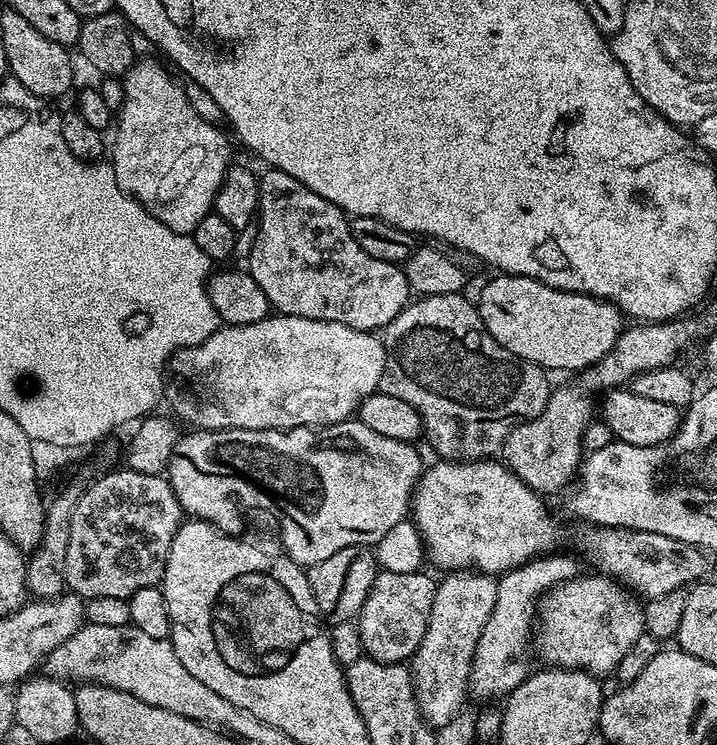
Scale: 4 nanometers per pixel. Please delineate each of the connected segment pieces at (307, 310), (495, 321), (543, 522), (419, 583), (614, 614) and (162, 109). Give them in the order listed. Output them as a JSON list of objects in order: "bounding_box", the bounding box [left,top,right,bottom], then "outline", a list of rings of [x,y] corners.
[{"bounding_box":[246,167,410,333],"outline":[[[269,167],[260,172],[260,202],[258,219],[255,221],[256,237],[248,252],[246,270],[262,286],[269,305],[285,316],[301,316],[311,320],[338,322],[354,330],[375,333],[383,330],[401,312],[410,300],[406,274],[399,264],[370,258],[352,233],[349,217],[334,202],[326,202],[314,190],[302,186],[298,178],[282,170]]]},{"bounding_box":[478,274,626,374],"outline":[[[496,274],[496,277],[480,292],[478,311],[486,330],[510,354],[522,358],[531,364],[539,364],[545,370],[565,368],[571,374],[579,373],[592,364],[597,364],[616,344],[625,327],[626,320],[619,308],[614,304],[597,300],[581,292],[558,290],[554,286],[546,286],[529,276],[509,276]]]},{"bounding_box":[410,458,560,574],"outline":[[[485,458],[483,460],[469,460],[467,462],[457,462],[455,460],[440,460],[423,469],[420,473],[420,481],[416,484],[416,489],[412,492],[412,502],[410,505],[410,520],[415,524],[420,532],[420,539],[424,542],[427,563],[433,564],[436,568],[441,568],[441,573],[463,572],[465,570],[475,570],[489,574],[503,574],[522,566],[526,562],[536,559],[537,556],[547,556],[557,551],[556,543],[560,540],[560,528],[556,525],[554,517],[548,513],[548,508],[543,504],[541,493],[532,491],[526,482],[517,478],[515,472],[508,471],[508,468],[496,458]]]},{"bounding_box":[358,571,437,664],"outline":[[[377,571],[358,617],[360,641],[367,659],[383,664],[404,664],[416,651],[426,632],[437,586],[437,581],[431,580],[426,572],[394,574]]]},{"bounding_box":[534,574,645,677],"outline":[[[591,574],[592,576],[577,575],[576,579],[568,580],[565,584],[559,584],[558,587],[545,592],[538,601],[538,631],[534,636],[534,656],[541,661],[544,666],[554,668],[576,668],[580,672],[591,672],[593,676],[603,677],[603,672],[608,674],[615,673],[616,667],[622,662],[622,654],[626,654],[626,650],[630,650],[630,646],[634,646],[634,642],[638,642],[638,638],[645,635],[644,631],[644,604],[633,593],[629,592],[624,585],[619,584],[617,580],[612,580],[609,576],[601,576],[599,574]]]},{"bounding_box":[110,58,230,234],"outline":[[[143,58],[137,59],[135,63],[129,67],[128,71],[124,73],[122,77],[122,83],[124,86],[124,99],[120,101],[118,111],[114,116],[114,128],[116,124],[116,137],[110,140],[110,152],[112,148],[112,157],[110,157],[110,163],[114,174],[116,175],[116,181],[118,186],[126,193],[127,196],[132,196],[141,206],[143,206],[147,212],[154,214],[154,218],[158,218],[158,222],[162,222],[166,226],[170,226],[170,230],[175,232],[183,232],[185,234],[191,234],[193,230],[198,226],[198,222],[202,222],[202,218],[206,218],[208,212],[213,211],[216,203],[216,192],[222,186],[224,176],[228,173],[230,167],[230,161],[228,161],[228,140],[211,124],[208,120],[203,120],[200,117],[198,109],[192,105],[190,97],[184,93],[184,88],[159,64],[156,60],[143,60]]]}]

